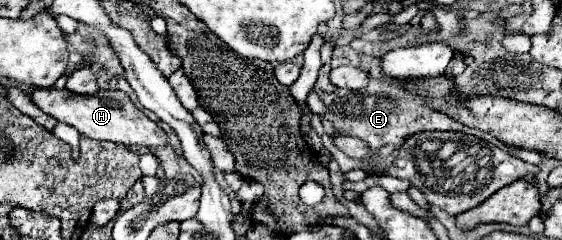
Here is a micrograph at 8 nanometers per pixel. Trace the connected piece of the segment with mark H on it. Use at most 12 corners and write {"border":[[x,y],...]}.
{"border":[[32,88],[48,116],[94,140],[158,148],[166,132],[120,90]]}

